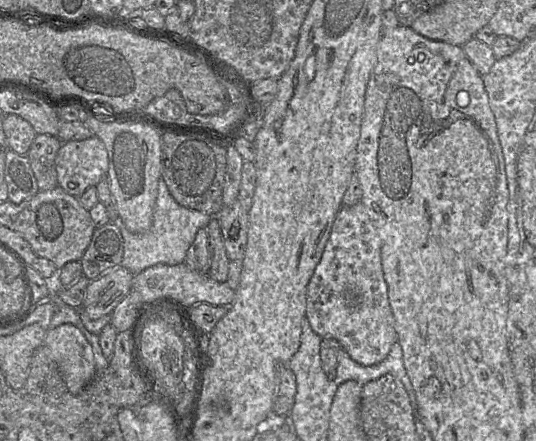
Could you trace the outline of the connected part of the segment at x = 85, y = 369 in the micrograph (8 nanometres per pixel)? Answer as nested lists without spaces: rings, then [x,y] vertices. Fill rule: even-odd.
[[[64,324],[48,329],[44,339],[59,373],[72,395],[78,395],[97,373],[91,345],[79,329]]]

